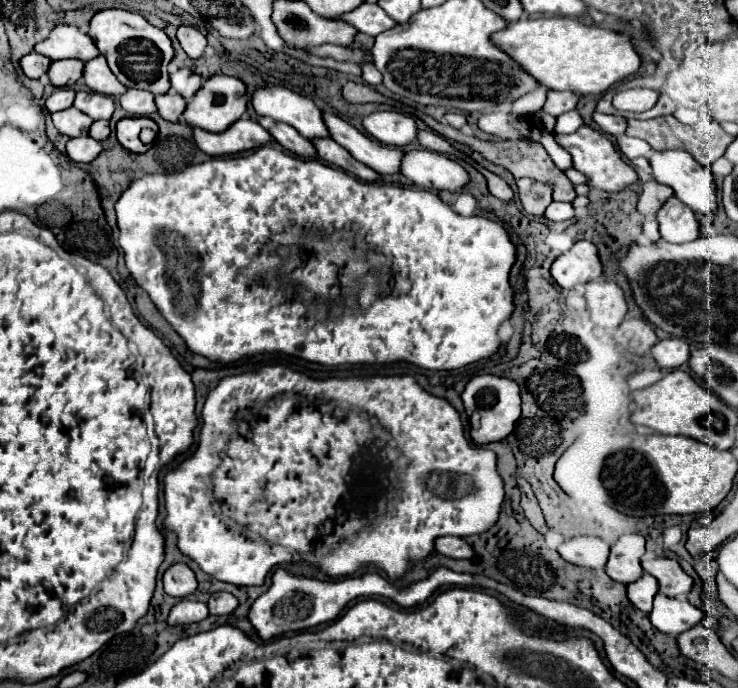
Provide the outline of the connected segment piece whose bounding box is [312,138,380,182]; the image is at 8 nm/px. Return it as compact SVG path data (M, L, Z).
M318 138L312 140L316 150L318 150L318 158L326 164L332 164L336 168L342 168L344 172L350 172L352 176L364 180L364 182L376 182L380 176L378 172L374 172L372 168L368 168L366 164L354 160L340 144L336 144L332 138Z

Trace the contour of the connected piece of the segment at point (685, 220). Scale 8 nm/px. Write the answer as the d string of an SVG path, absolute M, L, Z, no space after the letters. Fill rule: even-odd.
M676 196L666 200L666 204L658 210L656 220L660 224L660 236L672 244L692 242L702 236L696 214Z

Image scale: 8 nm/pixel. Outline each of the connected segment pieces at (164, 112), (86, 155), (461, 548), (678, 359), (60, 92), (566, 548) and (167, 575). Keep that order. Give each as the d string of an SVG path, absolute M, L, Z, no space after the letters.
M168 92L164 96L156 96L156 108L164 120L180 122L180 116L184 114L186 108L186 100L176 92Z
M90 136L84 138L72 138L66 144L66 152L74 162L80 164L88 164L92 162L100 152L102 152L102 144L98 140L92 140Z
M442 536L436 540L436 550L448 558L454 558L454 560L466 560L466 558L472 558L474 556L474 550L472 546L462 540L462 538L456 538L456 536Z
M666 338L654 344L652 356L660 364L660 368L678 368L688 360L690 348L682 338Z
M58 88L48 100L46 100L46 108L48 112L60 112L60 110L66 110L72 106L74 102L74 90L72 88Z
M580 536L580 538L566 540L558 546L558 552L566 562L574 566L590 568L590 570L602 570L608 560L608 544L592 536Z
M186 564L170 566L164 572L162 582L164 582L164 592L168 596L174 596L174 598L184 598L184 596L192 594L198 586L198 582L194 578L194 572Z

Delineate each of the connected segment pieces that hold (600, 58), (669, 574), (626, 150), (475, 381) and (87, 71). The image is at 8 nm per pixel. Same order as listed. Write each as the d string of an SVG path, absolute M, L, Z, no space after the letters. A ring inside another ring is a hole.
M554 16L554 18L526 18L508 24L504 30L492 34L492 44L500 48L504 54L508 54L520 68L526 70L526 74L532 74L532 78L548 88L548 90L570 90L574 94L602 94L606 92L614 82L622 80L624 76L632 74L640 66L640 56L636 54L634 46L630 40L622 34L616 34L612 30L596 28L596 26L586 26L576 18L564 18L564 16Z
M654 558L642 560L642 568L658 580L660 594L676 598L680 594L688 594L692 590L692 578L680 568L676 560L670 558Z
M618 136L618 138L616 138L616 146L618 146L618 150L620 150L628 160L646 156L646 154L652 150L652 148L648 146L648 142L640 140L640 138L628 138L628 136Z
M478 374L468 380L462 392L462 400L468 416L478 418L478 422L470 430L470 436L476 444L504 440L514 430L514 424L520 418L520 388L514 380L508 378L500 378L494 374Z
M98 56L84 64L84 82L92 92L106 96L122 96L128 90L124 84L120 84L120 80L116 80L116 76L112 76L112 70L108 68L104 56Z

